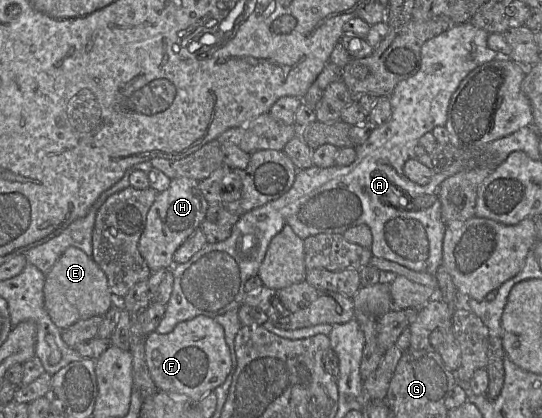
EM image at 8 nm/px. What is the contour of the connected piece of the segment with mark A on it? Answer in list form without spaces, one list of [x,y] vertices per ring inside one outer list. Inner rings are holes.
[[[471,22],[454,24],[447,31],[427,40],[421,47],[422,64],[419,72],[408,79],[399,82],[393,93],[389,96],[392,105],[391,118],[383,125],[378,126],[362,145],[355,147],[356,160],[348,166],[334,165],[329,168],[312,166],[308,169],[298,170],[295,181],[290,190],[279,199],[269,201],[265,205],[253,209],[239,217],[239,220],[231,228],[231,235],[226,240],[206,245],[194,254],[187,262],[174,264],[173,290],[166,304],[163,319],[156,332],[167,334],[174,327],[186,320],[198,315],[215,318],[232,309],[238,309],[243,304],[246,281],[258,275],[270,242],[285,227],[289,226],[302,240],[317,234],[344,234],[348,229],[366,224],[372,232],[373,241],[370,251],[373,256],[397,263],[416,272],[427,272],[435,275],[443,261],[443,239],[446,224],[442,220],[441,201],[439,189],[441,183],[447,178],[446,174],[433,174],[430,182],[418,185],[410,181],[404,174],[403,168],[408,160],[417,160],[415,147],[420,139],[434,128],[445,126],[449,103],[453,93],[461,81],[476,67],[497,58],[498,53],[488,47],[489,33],[475,27]],[[423,195],[436,195],[437,199],[429,208],[418,209],[416,199]],[[406,201],[402,209],[395,206],[394,202]],[[395,218],[415,219],[419,221],[429,240],[429,257],[427,261],[413,262],[396,254],[387,244],[385,239],[385,224]]]

